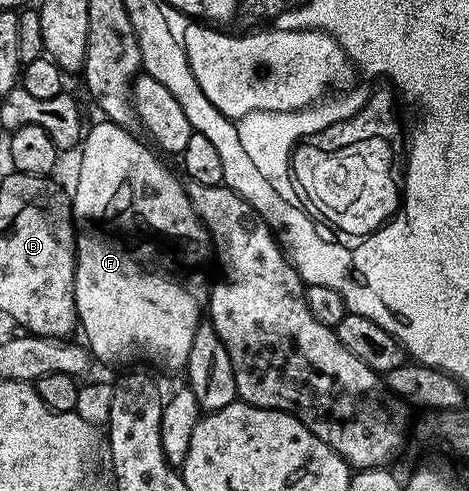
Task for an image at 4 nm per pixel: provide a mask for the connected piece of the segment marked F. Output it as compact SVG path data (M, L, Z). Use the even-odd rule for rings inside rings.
M100 120L97 126L89 125L79 147L80 171L76 174L76 191L71 191L72 216L76 236L76 271L74 272L74 304L79 329L84 329L83 341L86 343L91 357L100 362L145 362L148 366L157 366L160 370L183 371L188 364L190 344L194 344L194 332L202 325L206 314L206 303L210 293L207 285L200 283L196 274L188 269L196 266L210 254L208 230L202 220L194 212L192 202L188 199L185 183L175 178L162 163L156 159L157 153L151 145L143 146L131 130L123 130L113 122Z

